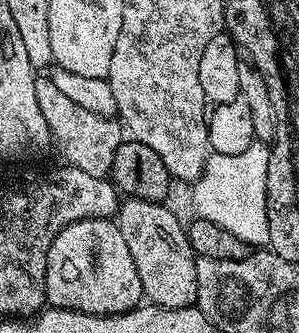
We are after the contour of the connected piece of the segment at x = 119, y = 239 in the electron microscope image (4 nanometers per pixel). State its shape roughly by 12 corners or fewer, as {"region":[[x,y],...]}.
{"region":[[86,218],[47,253],[48,307],[127,314],[144,301],[118,221]]}

